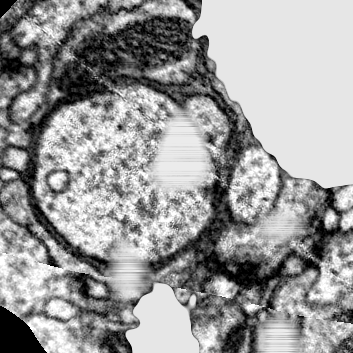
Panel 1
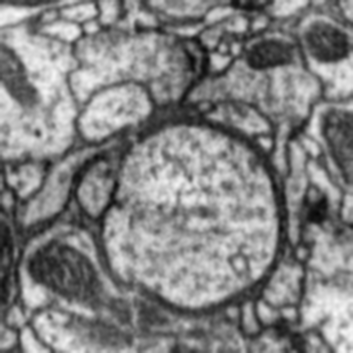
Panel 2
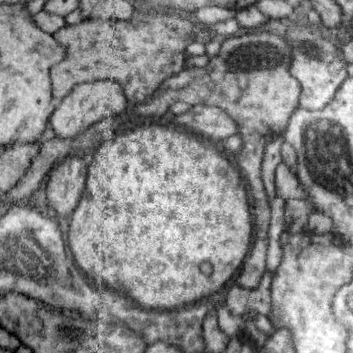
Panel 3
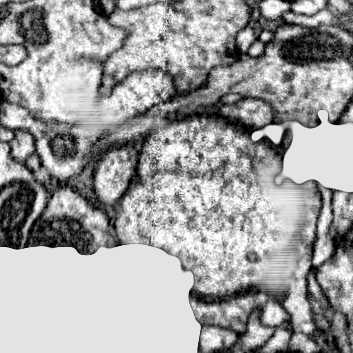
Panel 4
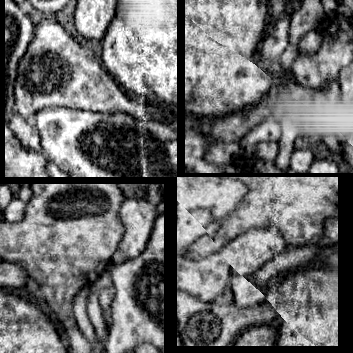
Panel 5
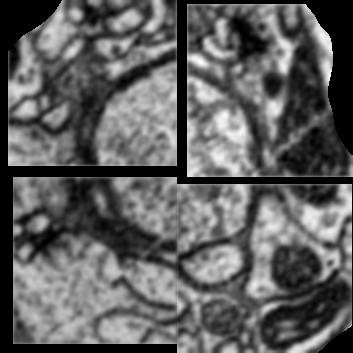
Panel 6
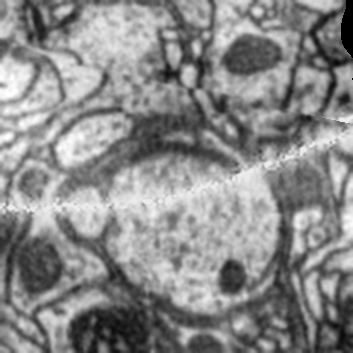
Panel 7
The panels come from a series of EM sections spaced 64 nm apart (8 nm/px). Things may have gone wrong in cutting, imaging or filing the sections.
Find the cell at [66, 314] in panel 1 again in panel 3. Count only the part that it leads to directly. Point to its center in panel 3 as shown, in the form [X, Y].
[321, 225]

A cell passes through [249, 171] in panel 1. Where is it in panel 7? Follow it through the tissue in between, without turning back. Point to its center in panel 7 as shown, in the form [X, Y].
[96, 135]

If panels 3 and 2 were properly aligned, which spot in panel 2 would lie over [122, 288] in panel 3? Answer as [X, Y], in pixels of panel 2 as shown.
[156, 291]

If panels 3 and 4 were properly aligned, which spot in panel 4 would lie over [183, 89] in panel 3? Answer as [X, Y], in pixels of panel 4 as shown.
[235, 78]

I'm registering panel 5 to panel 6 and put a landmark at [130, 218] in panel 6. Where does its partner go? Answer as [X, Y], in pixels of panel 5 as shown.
[312, 277]

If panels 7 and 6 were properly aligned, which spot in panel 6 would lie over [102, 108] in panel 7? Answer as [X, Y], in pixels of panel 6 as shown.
[133, 292]

